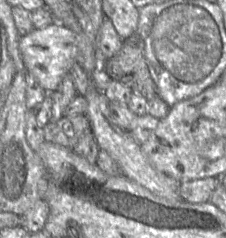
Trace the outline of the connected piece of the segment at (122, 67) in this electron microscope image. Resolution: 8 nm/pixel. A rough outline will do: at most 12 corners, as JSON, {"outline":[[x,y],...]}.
{"outline":[[136,32],[100,67],[150,100],[158,93]]}

